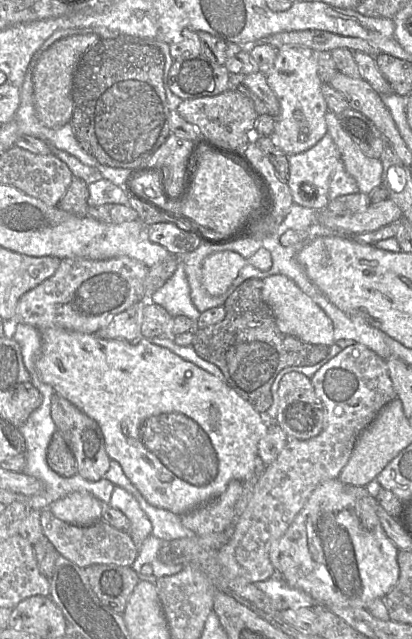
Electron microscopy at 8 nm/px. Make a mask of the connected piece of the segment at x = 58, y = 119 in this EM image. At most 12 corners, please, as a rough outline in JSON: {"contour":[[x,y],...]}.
{"contour":[[95,34],[60,39],[32,73],[41,124],[71,122],[73,76]]}

